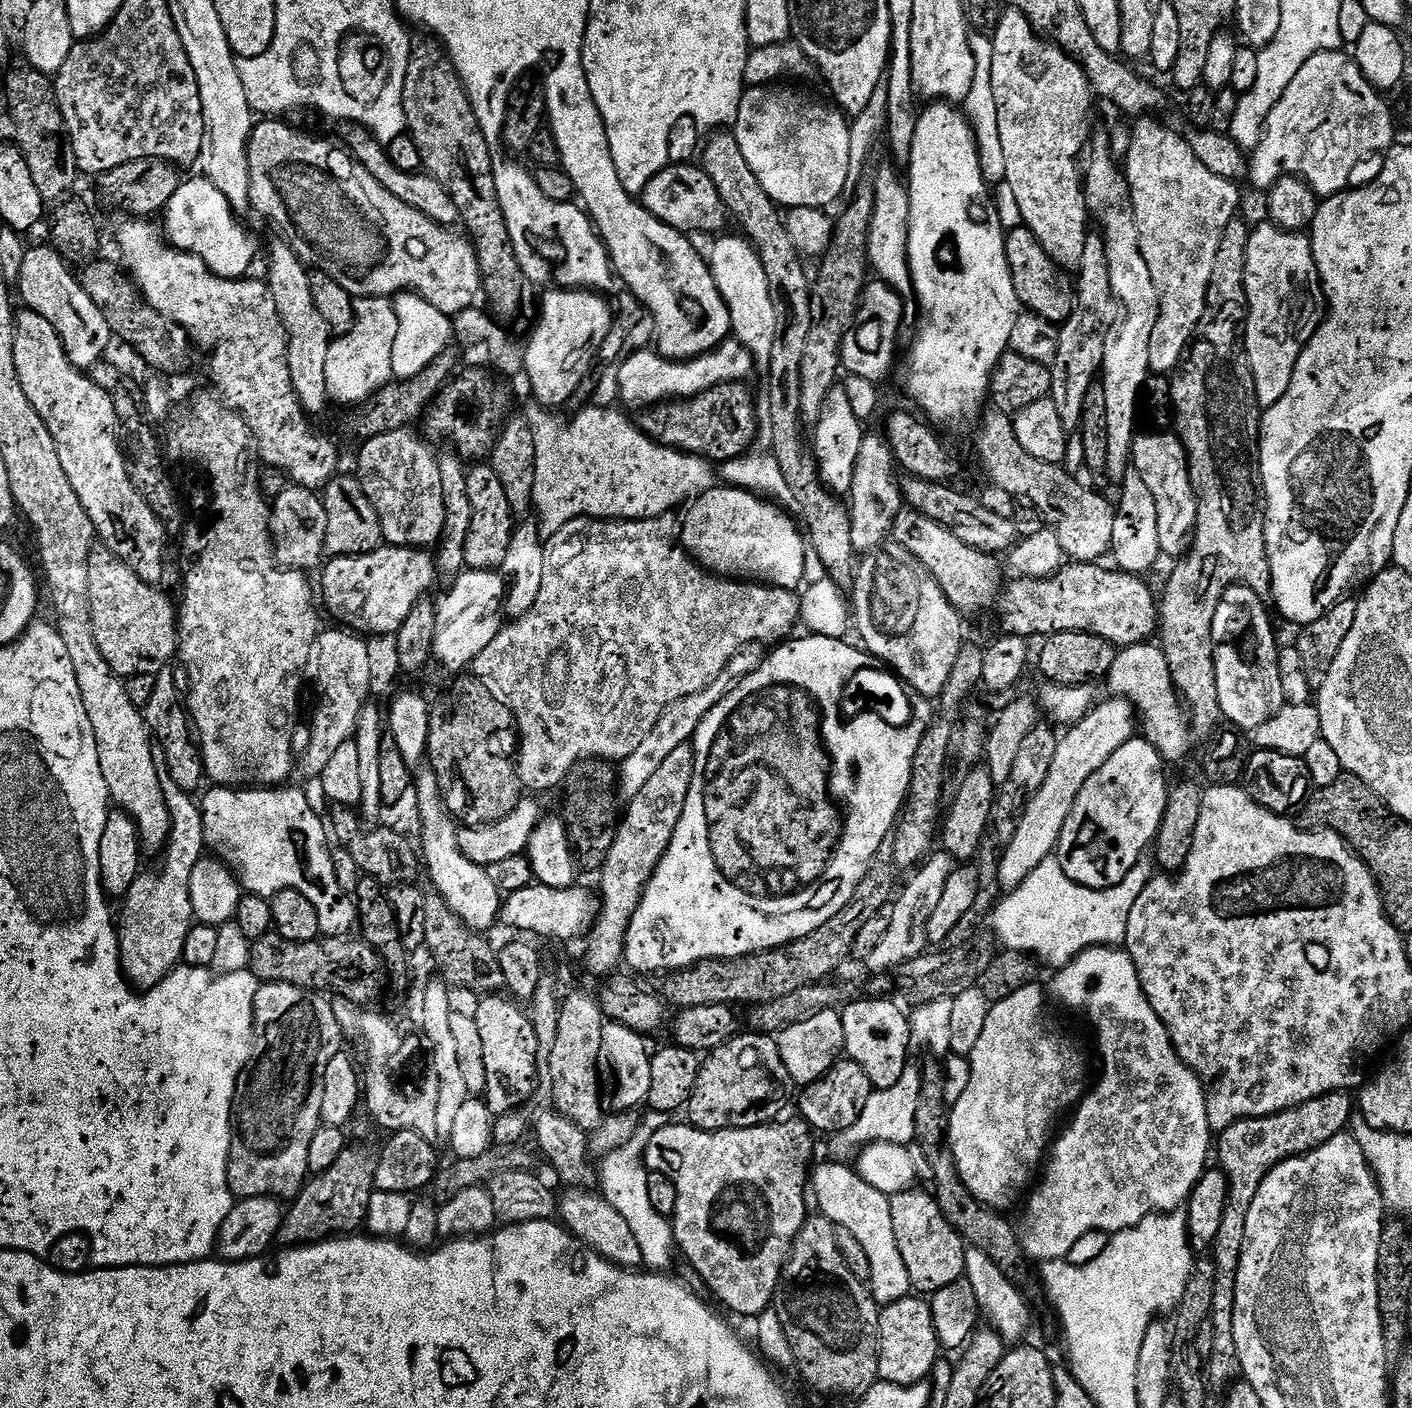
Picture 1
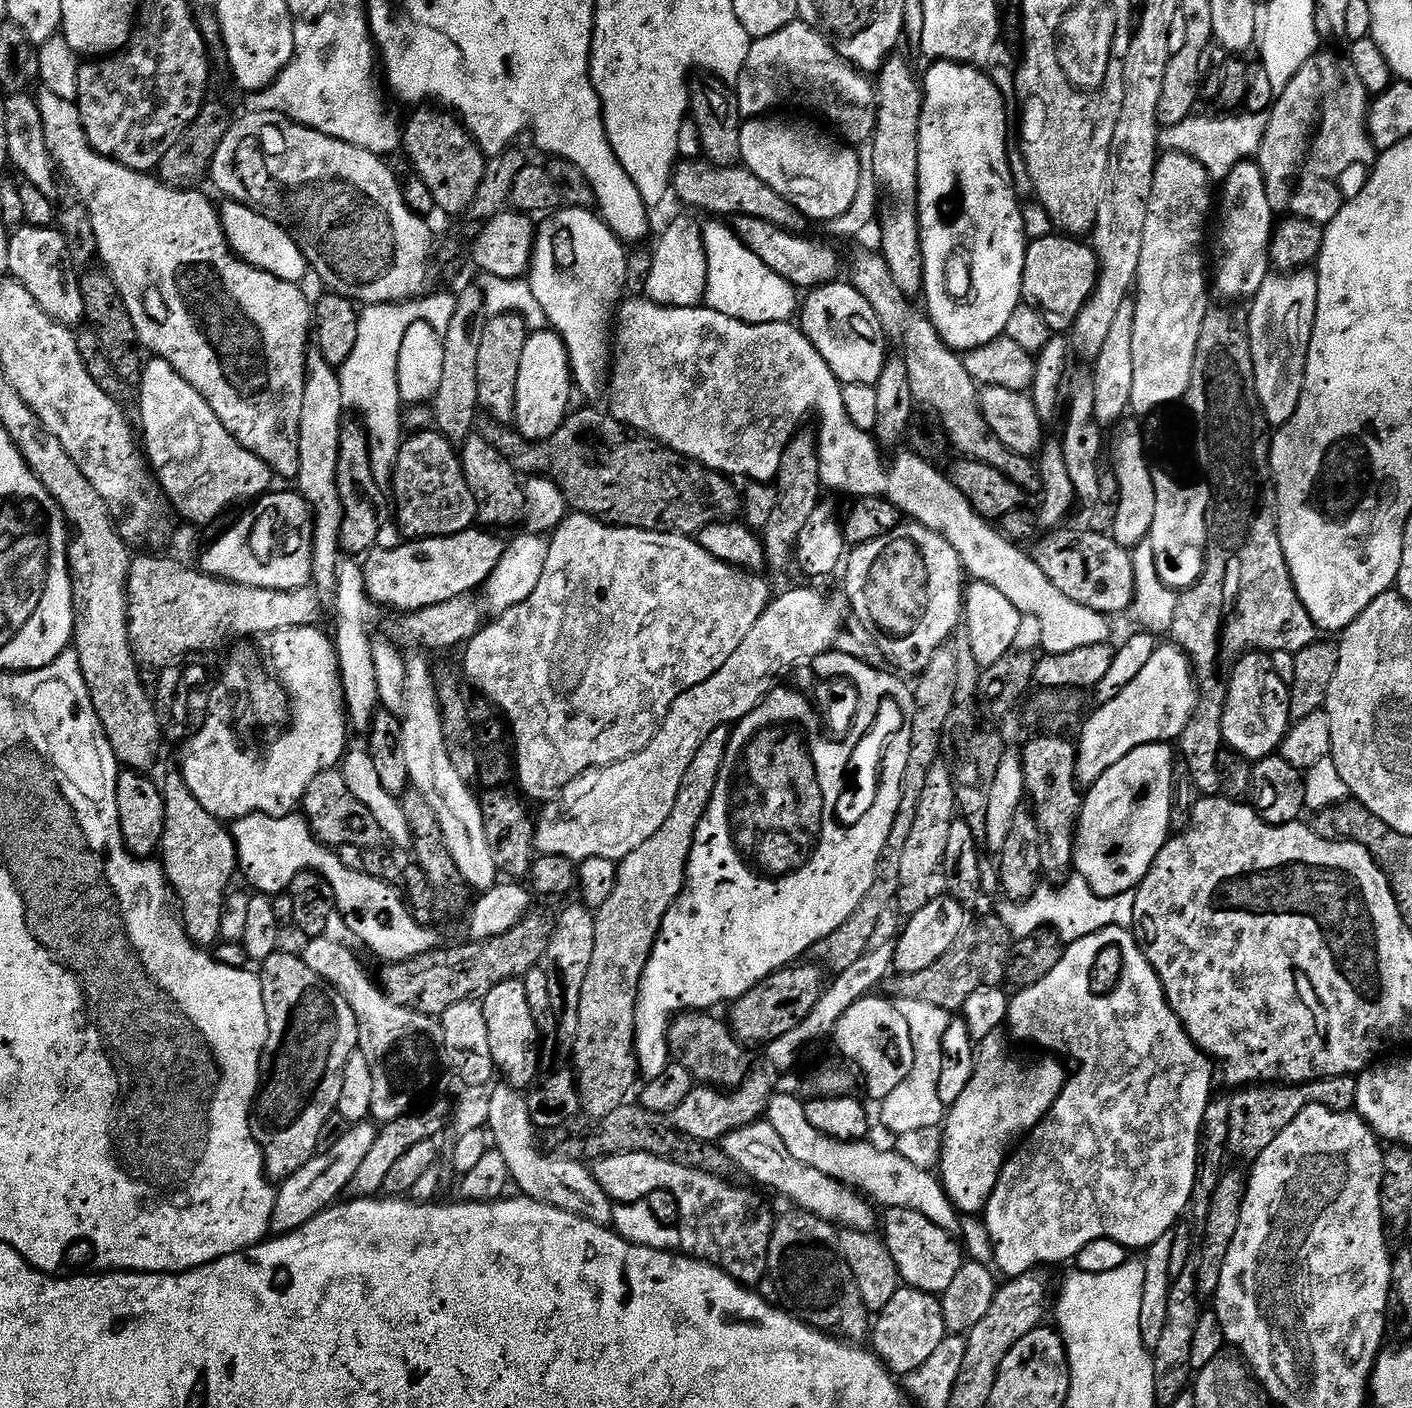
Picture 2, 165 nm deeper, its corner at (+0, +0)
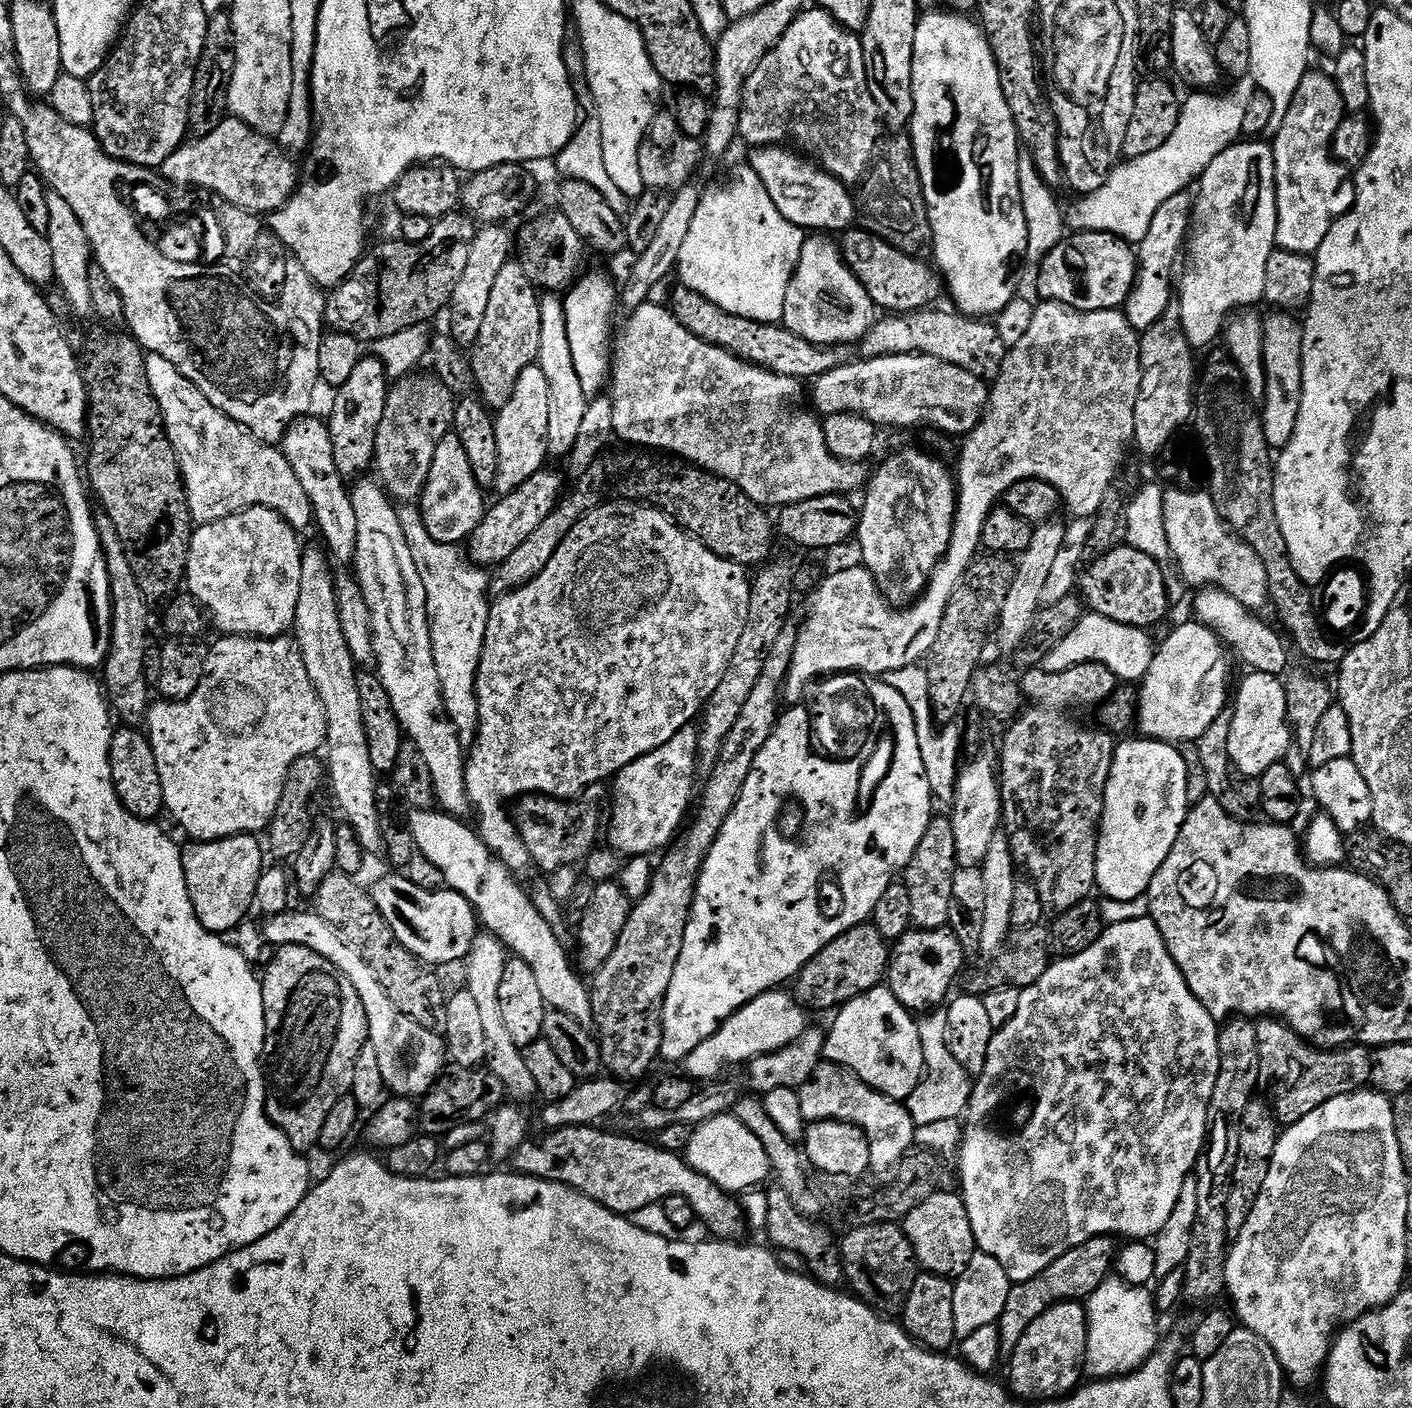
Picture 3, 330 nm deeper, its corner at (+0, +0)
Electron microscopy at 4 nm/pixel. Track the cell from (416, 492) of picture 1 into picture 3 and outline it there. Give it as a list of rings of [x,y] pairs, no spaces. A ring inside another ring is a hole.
[[[448,431],[437,442],[429,476],[425,480],[424,491],[420,493],[418,499],[421,520],[419,523],[422,525],[423,531],[440,544],[463,545],[463,540],[465,543],[471,537],[473,530],[480,525],[480,520],[484,517],[486,511],[484,496],[486,496],[485,489],[480,487],[474,478],[474,472],[470,470],[470,460],[466,458],[466,450],[462,446],[462,442],[456,437],[455,431]]]

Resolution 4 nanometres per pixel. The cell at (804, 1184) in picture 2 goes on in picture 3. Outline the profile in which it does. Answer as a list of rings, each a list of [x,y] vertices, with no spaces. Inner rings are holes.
[[[733,1114],[712,1117],[687,1137],[686,1163],[726,1193],[737,1194],[760,1184],[772,1172],[762,1143]]]

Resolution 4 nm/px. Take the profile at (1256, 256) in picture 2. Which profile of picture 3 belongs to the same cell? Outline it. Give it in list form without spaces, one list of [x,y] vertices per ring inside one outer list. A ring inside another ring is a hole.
[[[1240,140],[1218,154],[1199,177],[1189,234],[1178,278],[1180,326],[1188,343],[1200,350],[1218,340],[1229,318],[1238,311],[1255,307],[1264,300],[1266,265],[1276,249],[1277,190],[1274,178],[1274,154],[1264,140]]]

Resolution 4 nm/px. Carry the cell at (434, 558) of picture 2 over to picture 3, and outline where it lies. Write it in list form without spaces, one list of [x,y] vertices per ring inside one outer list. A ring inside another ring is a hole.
[[[545,466],[535,472],[530,479],[522,482],[516,490],[508,495],[501,495],[496,505],[489,507],[480,520],[480,525],[473,530],[470,537],[472,549],[466,556],[476,566],[497,566],[514,553],[534,530],[542,524],[547,516],[555,510],[557,501],[562,496],[560,476]]]

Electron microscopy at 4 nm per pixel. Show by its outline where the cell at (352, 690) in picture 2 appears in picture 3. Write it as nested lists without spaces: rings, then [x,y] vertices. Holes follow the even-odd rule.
[[[309,414],[294,421],[284,433],[280,449],[312,504],[313,521],[324,536],[323,543],[327,551],[337,565],[340,563],[348,566],[353,563],[356,550],[358,518],[354,514],[351,493],[348,486],[345,486],[345,477],[334,463],[333,443],[330,442],[328,425],[321,417],[318,419],[315,416]]]

